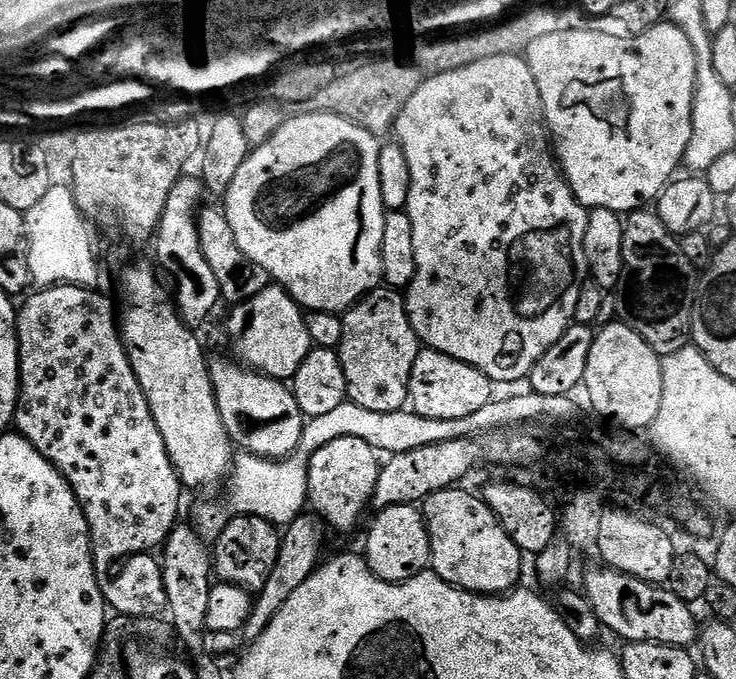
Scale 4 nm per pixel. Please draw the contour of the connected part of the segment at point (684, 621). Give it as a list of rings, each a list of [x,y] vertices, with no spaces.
[[[599,567],[585,578],[582,588],[607,631],[609,628],[629,644],[667,644],[669,648],[691,649],[695,640],[697,643],[698,628],[696,632],[693,609],[682,598],[676,597],[667,587],[647,584],[614,568]]]

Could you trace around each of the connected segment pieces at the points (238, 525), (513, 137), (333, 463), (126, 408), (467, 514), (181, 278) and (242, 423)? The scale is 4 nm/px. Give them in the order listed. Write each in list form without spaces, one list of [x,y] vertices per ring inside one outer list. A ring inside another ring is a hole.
[[[235,515],[214,544],[214,568],[221,581],[236,584],[247,592],[259,594],[266,586],[280,554],[282,532],[273,521],[257,516]]]
[[[520,54],[486,57],[473,65],[421,79],[418,90],[408,99],[402,114],[396,119],[394,136],[410,162],[410,198],[406,211],[414,226],[416,277],[406,290],[406,303],[417,340],[421,345],[442,354],[450,354],[450,358],[458,358],[458,362],[466,362],[482,370],[497,385],[512,384],[515,380],[523,381],[531,374],[532,367],[558,343],[564,331],[574,323],[575,307],[578,306],[584,284],[583,279],[576,280],[576,260],[578,264],[578,257],[584,250],[589,213],[589,209],[573,194],[558,163],[554,141],[544,118],[542,94],[538,90],[538,82],[534,82],[534,74],[527,59]],[[535,232],[552,232],[553,238],[560,240],[560,248],[512,248],[519,240],[524,240]]]
[[[338,438],[329,444],[316,449],[311,453],[308,463],[308,504],[313,508],[315,515],[324,519],[324,523],[329,529],[340,532],[352,532],[360,524],[360,519],[364,516],[364,511],[369,511],[372,496],[376,493],[378,478],[382,467],[381,457],[376,449],[368,445],[367,440],[362,438]]]
[[[73,284],[52,285],[50,288],[35,291],[36,294],[31,293],[23,301],[25,304],[21,305],[17,313],[16,326],[16,332],[20,336],[20,401],[16,404],[14,428],[19,435],[24,436],[36,447],[38,454],[46,457],[68,479],[68,485],[74,490],[76,501],[80,503],[80,509],[84,511],[88,531],[92,534],[92,560],[96,564],[96,574],[104,578],[109,575],[108,567],[111,564],[119,565],[128,557],[138,555],[139,552],[151,553],[167,544],[168,536],[181,519],[180,492],[182,493],[182,485],[180,475],[177,474],[176,468],[172,464],[166,442],[162,442],[162,434],[154,422],[154,414],[148,405],[146,394],[138,382],[134,366],[128,357],[128,349],[120,335],[117,313],[114,314],[111,302],[96,291]]]
[[[453,486],[436,492],[423,501],[422,511],[428,521],[428,533],[432,539],[431,571],[447,584],[467,592],[477,592],[479,596],[502,596],[521,583],[520,571],[524,568],[525,557],[519,546],[512,541],[512,535],[500,524],[490,506],[479,495],[463,492],[463,487]]]
[[[191,174],[181,176],[174,190],[170,190],[170,198],[166,198],[158,235],[154,240],[156,256],[160,259],[161,266],[172,275],[172,280],[176,283],[174,299],[179,314],[189,326],[202,323],[215,310],[216,304],[221,303],[218,278],[214,278],[214,270],[210,270],[210,262],[206,262],[200,241],[198,213],[203,196],[206,196],[203,179],[196,177],[195,180]]]
[[[232,358],[229,360],[213,359],[210,371],[222,420],[237,449],[253,456],[260,456],[263,460],[287,460],[303,445],[306,417],[298,406],[291,387],[285,381],[275,380],[272,376],[264,376],[260,372],[249,370]]]

